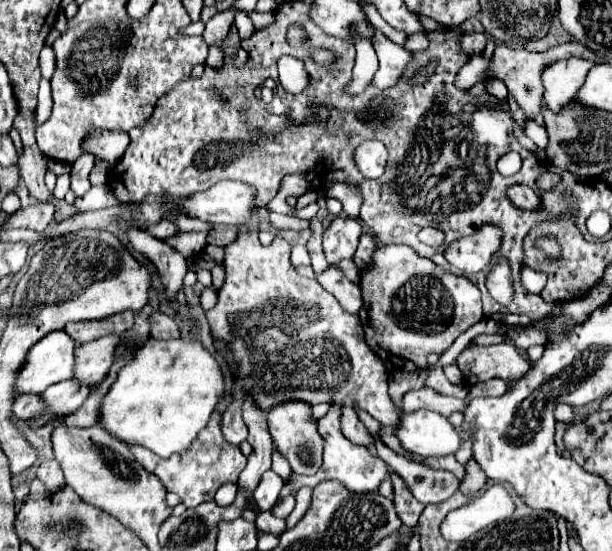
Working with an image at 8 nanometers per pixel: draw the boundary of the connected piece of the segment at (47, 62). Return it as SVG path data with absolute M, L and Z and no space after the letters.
M44 45L44 49L40 51L40 71L44 79L52 77L52 69L56 69L56 61L54 61L54 53L48 45Z

